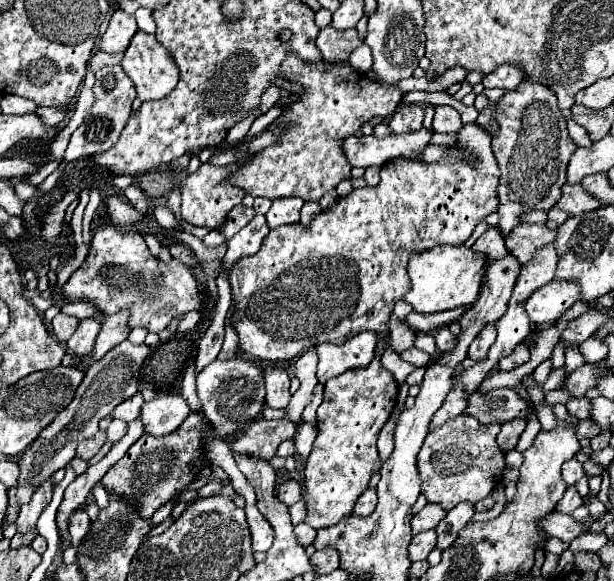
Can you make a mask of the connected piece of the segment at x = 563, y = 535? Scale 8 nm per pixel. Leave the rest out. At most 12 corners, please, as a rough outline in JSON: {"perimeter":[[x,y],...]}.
{"perimeter":[[542,515],[538,525],[546,535],[566,543],[586,529],[570,515]]}

